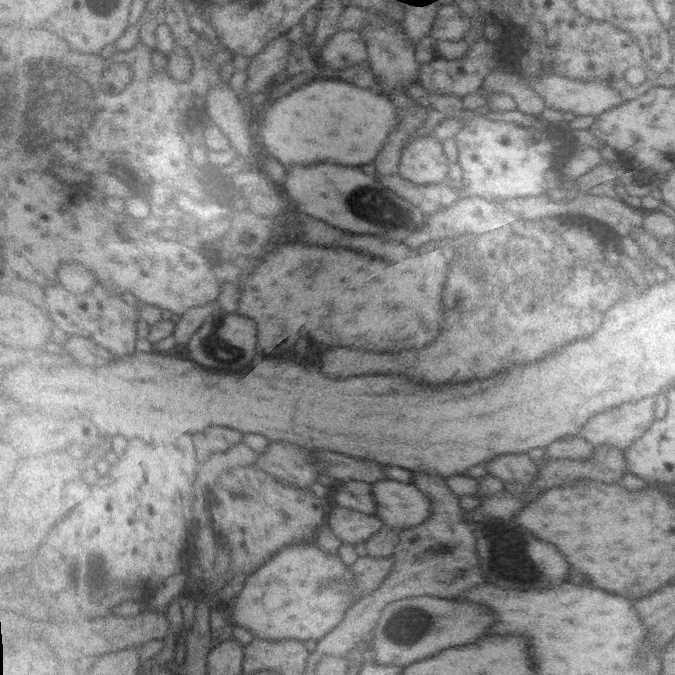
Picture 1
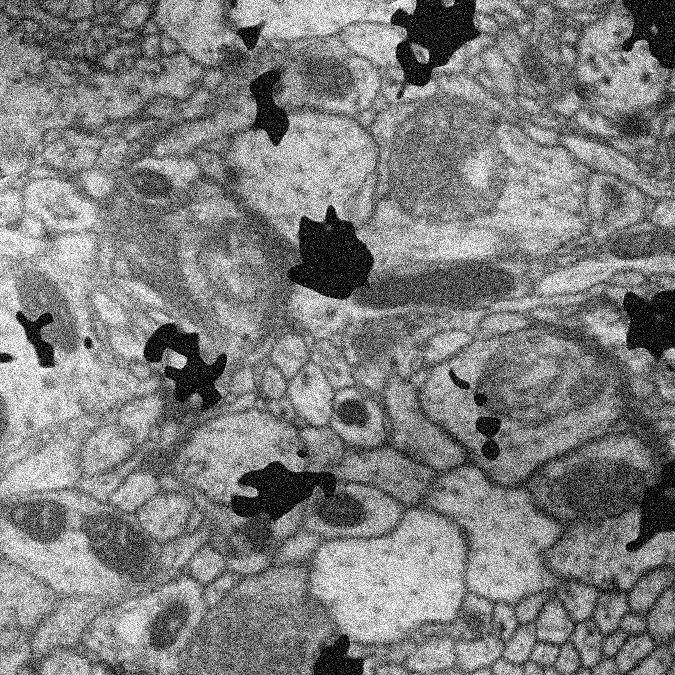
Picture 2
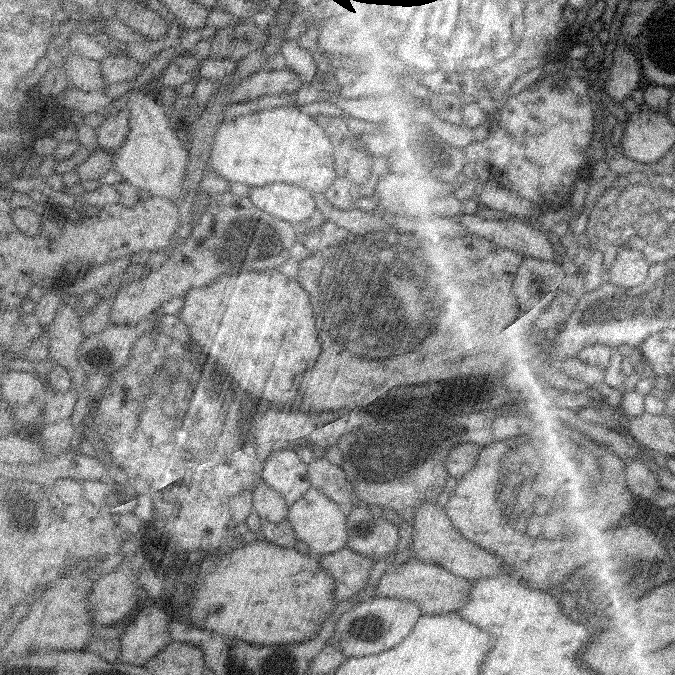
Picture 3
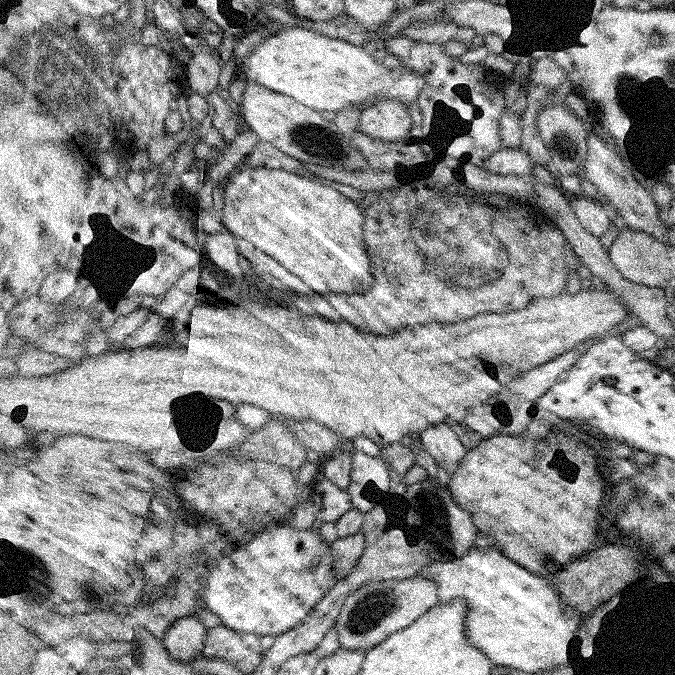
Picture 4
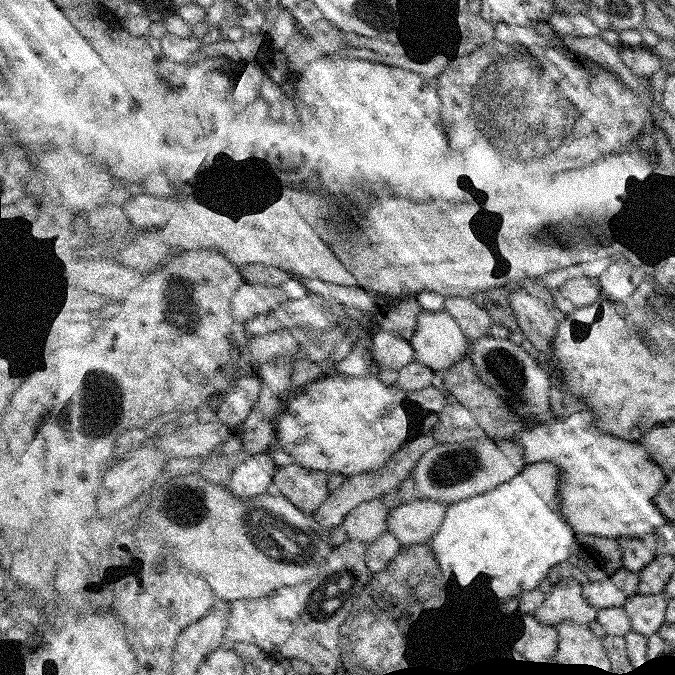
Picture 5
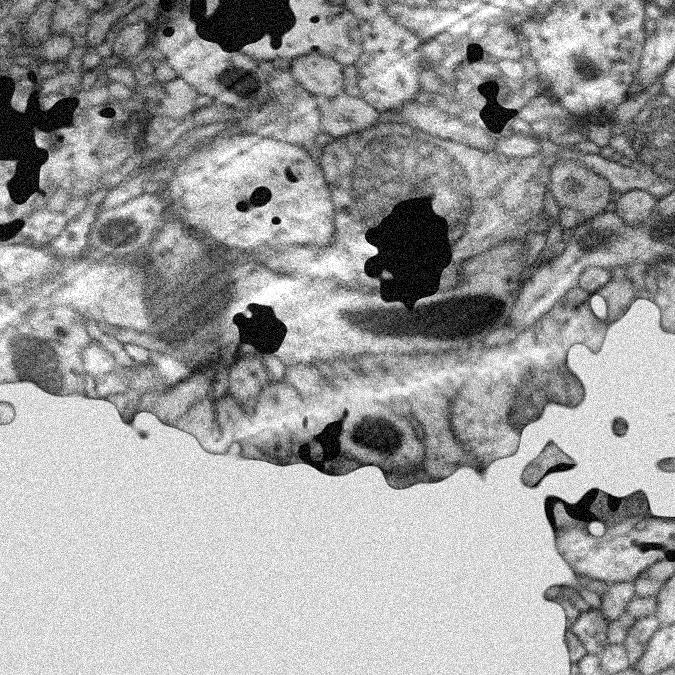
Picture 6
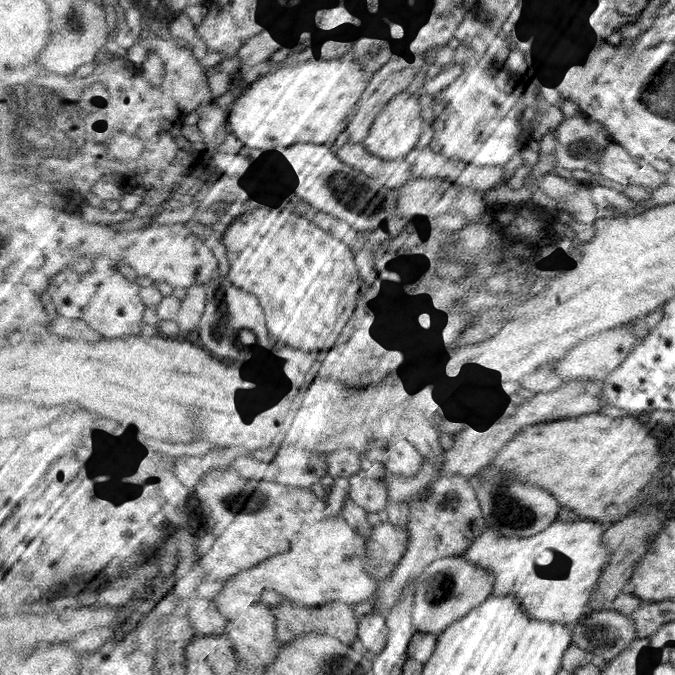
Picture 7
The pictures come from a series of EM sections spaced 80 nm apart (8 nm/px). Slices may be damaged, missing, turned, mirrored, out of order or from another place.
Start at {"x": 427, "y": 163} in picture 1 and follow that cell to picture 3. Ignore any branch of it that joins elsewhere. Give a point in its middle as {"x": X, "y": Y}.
{"x": 293, "y": 205}

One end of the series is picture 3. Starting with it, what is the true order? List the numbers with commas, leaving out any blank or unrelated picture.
3, 2, 6, 5, 4, 1, 7

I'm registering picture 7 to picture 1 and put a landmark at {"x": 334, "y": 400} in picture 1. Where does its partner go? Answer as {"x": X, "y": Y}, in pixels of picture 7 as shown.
{"x": 303, "y": 405}

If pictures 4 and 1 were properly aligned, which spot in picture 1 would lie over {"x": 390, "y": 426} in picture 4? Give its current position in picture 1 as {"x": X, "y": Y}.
{"x": 444, "y": 459}

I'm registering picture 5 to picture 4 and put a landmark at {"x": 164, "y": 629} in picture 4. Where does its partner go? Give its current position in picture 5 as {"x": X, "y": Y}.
{"x": 224, "y": 478}

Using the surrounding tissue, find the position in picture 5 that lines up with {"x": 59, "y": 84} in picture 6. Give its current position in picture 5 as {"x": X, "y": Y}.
{"x": 173, "y": 25}

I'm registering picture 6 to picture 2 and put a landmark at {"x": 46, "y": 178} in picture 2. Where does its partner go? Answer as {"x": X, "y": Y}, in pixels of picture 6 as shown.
{"x": 18, "y": 247}

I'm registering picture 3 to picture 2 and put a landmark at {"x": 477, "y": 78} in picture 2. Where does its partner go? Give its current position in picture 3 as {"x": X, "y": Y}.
{"x": 389, "y": 207}

